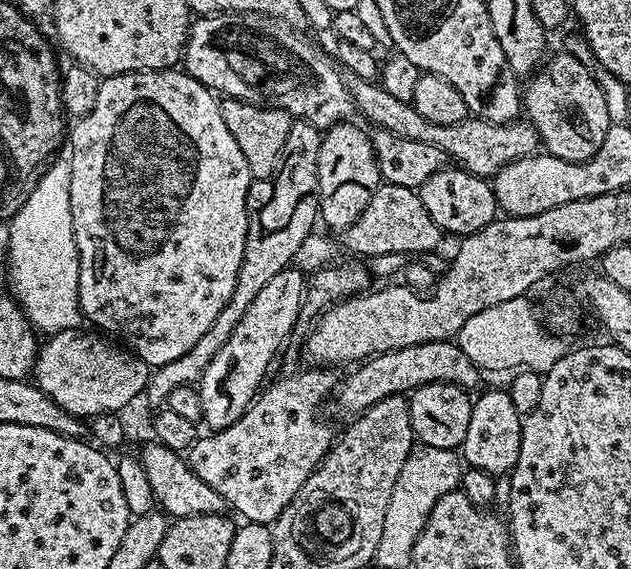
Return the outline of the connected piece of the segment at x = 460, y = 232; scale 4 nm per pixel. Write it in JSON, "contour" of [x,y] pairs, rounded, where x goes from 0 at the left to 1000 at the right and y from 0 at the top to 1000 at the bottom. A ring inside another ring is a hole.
{"contour":[[[721,290],[704,292],[702,299],[686,304],[686,311],[680,311],[680,318],[661,334],[667,360],[680,367],[680,381],[686,381],[691,395],[710,415],[732,417],[756,409],[780,392],[792,369],[783,327],[767,309],[751,308]]]}

